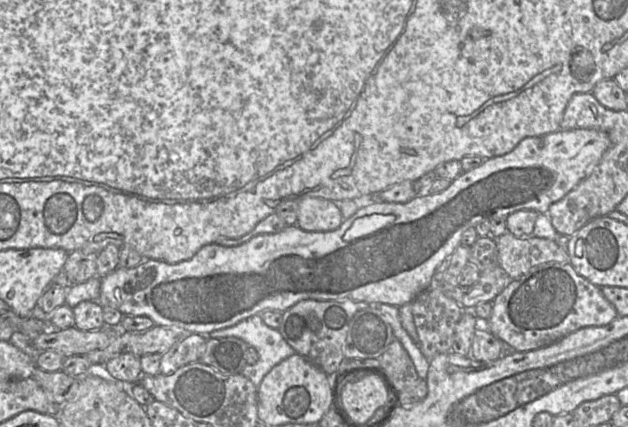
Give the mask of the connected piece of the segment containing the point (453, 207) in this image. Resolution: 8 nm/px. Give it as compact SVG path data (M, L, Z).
M595 129L558 130L543 136L532 136L522 139L518 145L509 153L486 159L478 167L462 172L451 184L437 194L416 196L408 202L383 202L378 199L370 200L370 203L359 208L350 218L343 220L341 225L332 231L305 231L295 225L287 225L285 229L277 233L257 235L250 240L236 246L214 245L213 252L206 252L205 246L192 258L178 263L168 263L155 259L143 259L143 261L132 268L117 268L105 276L101 276L101 288L99 303L102 307L113 307L118 309L124 316L147 316L156 325L172 328L182 328L194 334L209 334L212 331L224 329L236 325L242 320L257 315L264 310L286 311L297 302L305 299L317 301L328 300L353 300L364 301L369 304L388 304L401 307L411 303L421 292L431 287L434 282L434 273L439 264L450 257L460 245L463 233L474 227L478 222L491 220L494 217L507 218L510 214L520 210L533 210L539 214L546 214L549 207L561 200L566 194L573 190L583 181L600 162L602 155L610 146L609 136Z

